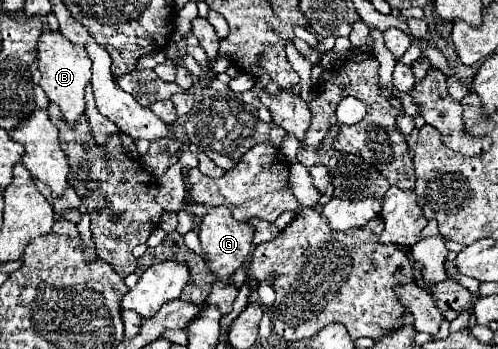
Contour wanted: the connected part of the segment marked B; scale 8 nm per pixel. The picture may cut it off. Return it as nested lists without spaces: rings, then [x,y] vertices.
[[[45,32],[43,40],[39,40],[39,72],[41,72],[41,88],[45,90],[51,104],[57,104],[63,120],[69,126],[75,126],[79,116],[85,112],[85,100],[83,92],[85,86],[91,82],[91,60],[87,58],[87,52],[81,46],[71,46],[71,42],[65,42],[65,38],[59,32]]]

